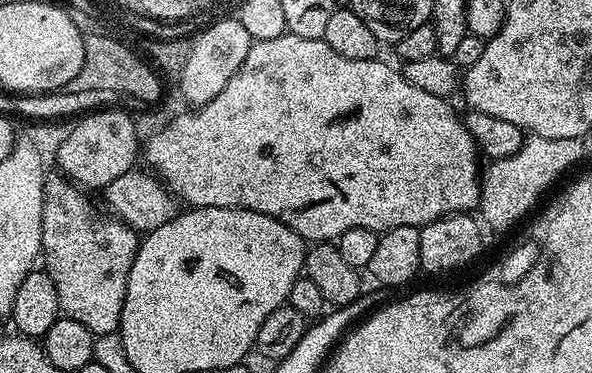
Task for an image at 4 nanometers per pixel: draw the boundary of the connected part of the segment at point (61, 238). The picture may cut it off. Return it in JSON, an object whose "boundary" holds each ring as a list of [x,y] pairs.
{"boundary":[[[49,175],[44,181],[44,205],[42,206],[42,268],[54,278],[58,290],[60,311],[67,319],[82,322],[93,337],[110,334],[120,327],[120,315],[126,298],[126,282],[130,278],[130,266],[134,266],[141,237],[137,231],[112,214],[99,212],[88,201],[89,193],[81,190],[63,175]]]}

